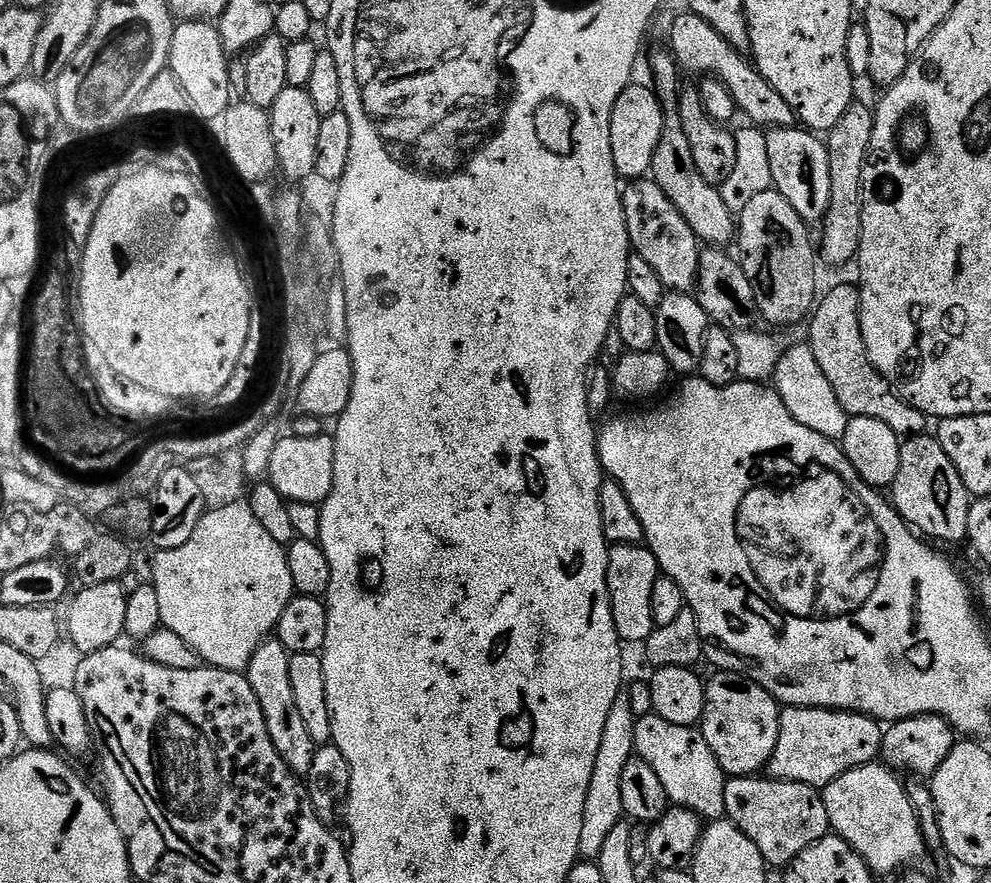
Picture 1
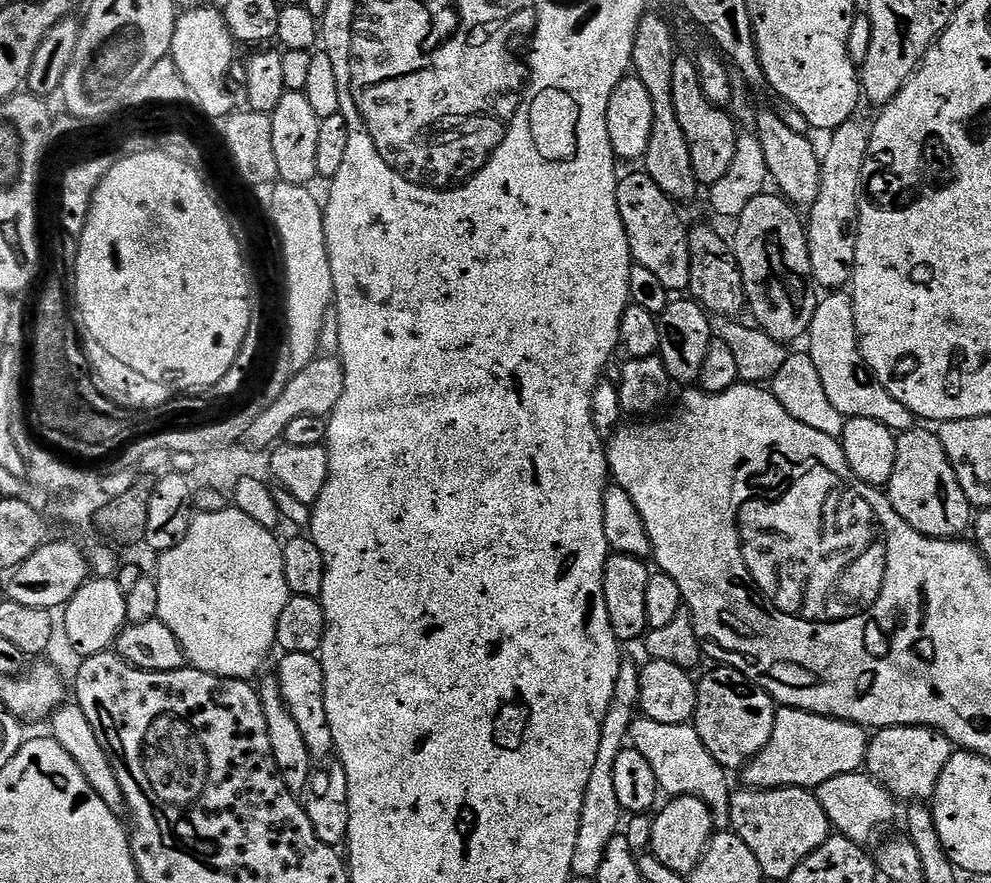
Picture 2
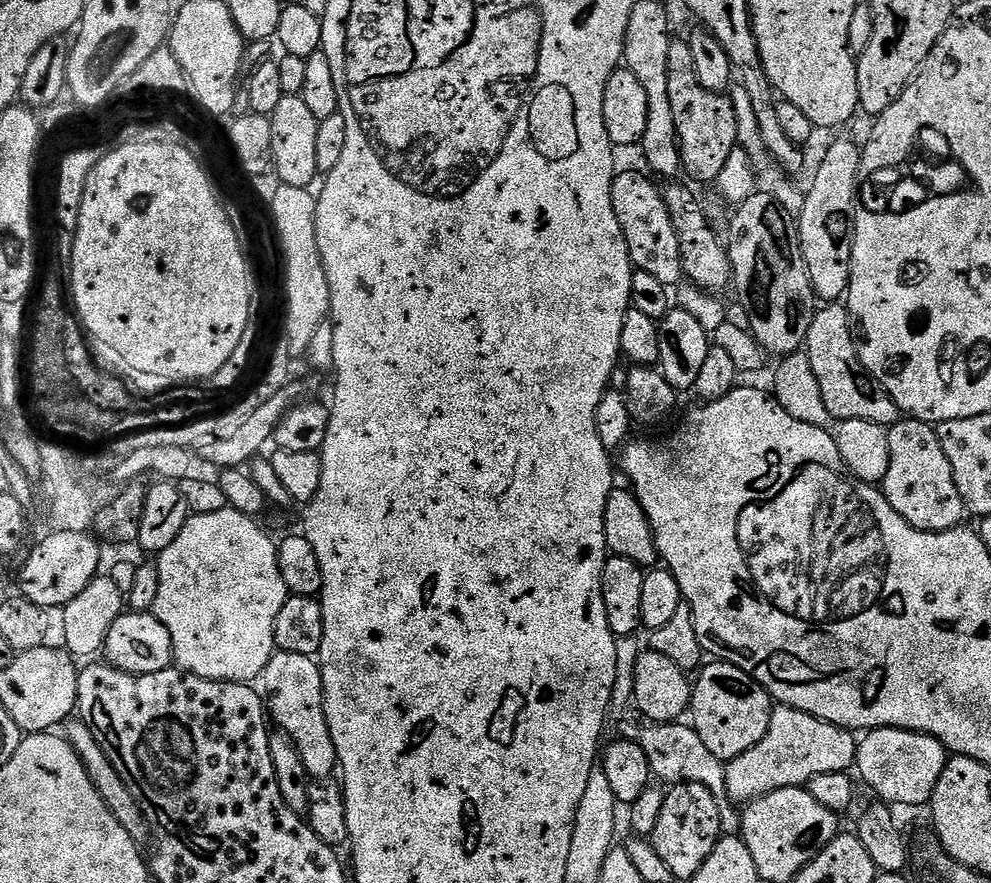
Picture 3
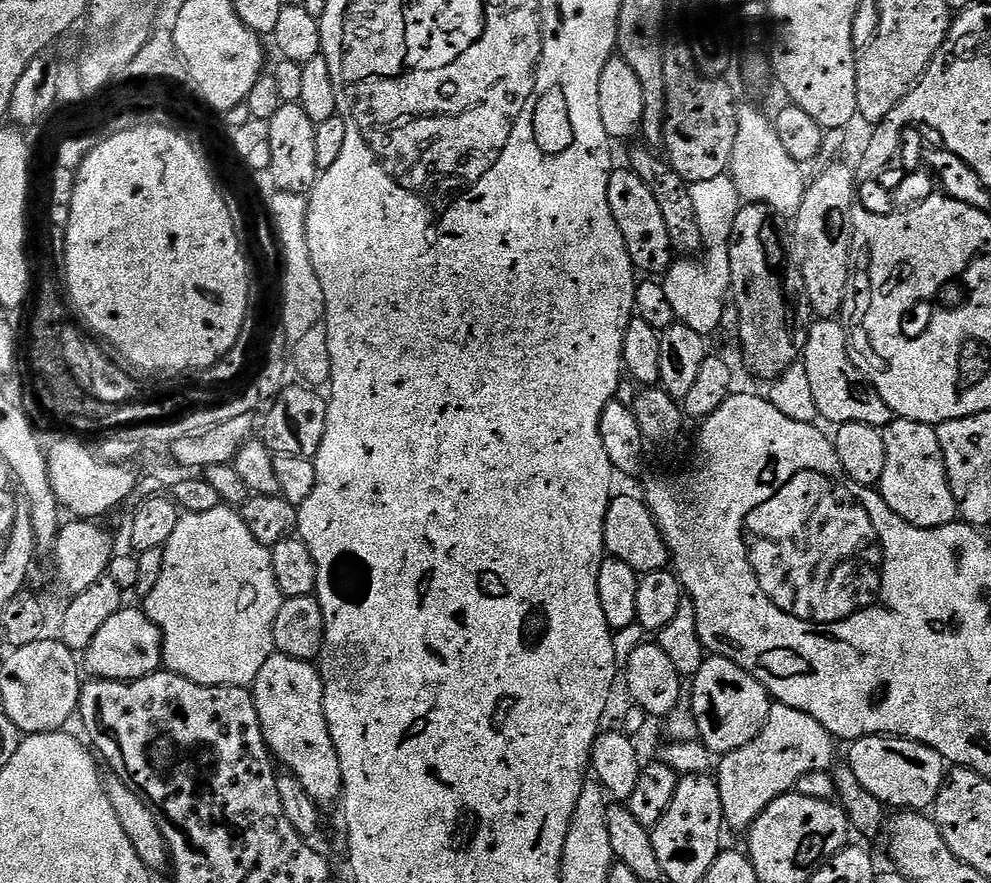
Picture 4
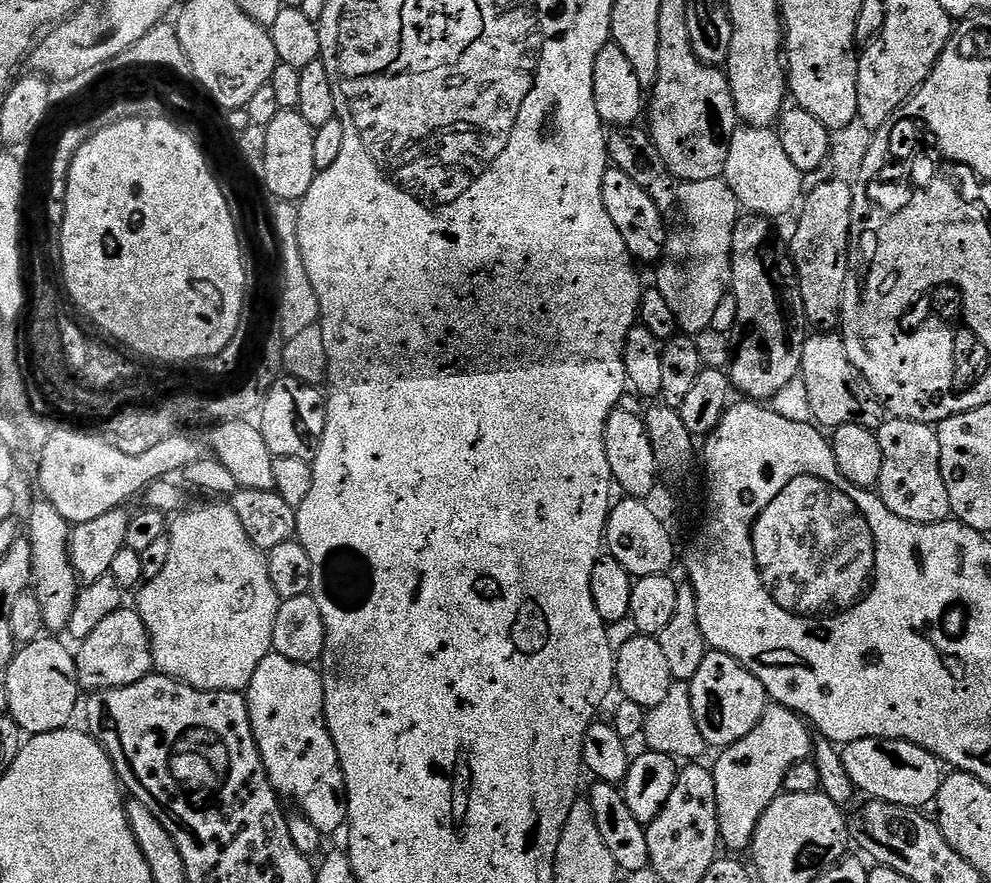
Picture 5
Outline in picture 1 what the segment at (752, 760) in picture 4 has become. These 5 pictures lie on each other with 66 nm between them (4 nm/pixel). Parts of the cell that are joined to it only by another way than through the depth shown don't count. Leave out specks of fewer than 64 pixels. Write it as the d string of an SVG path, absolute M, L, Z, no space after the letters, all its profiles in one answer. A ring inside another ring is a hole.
M785 707L780 714L778 742L774 746L774 754L768 759L767 775L773 780L789 780L823 790L827 784L834 782L842 774L873 763L881 755L884 734L885 729L881 721L863 716L860 712L834 712L830 708Z

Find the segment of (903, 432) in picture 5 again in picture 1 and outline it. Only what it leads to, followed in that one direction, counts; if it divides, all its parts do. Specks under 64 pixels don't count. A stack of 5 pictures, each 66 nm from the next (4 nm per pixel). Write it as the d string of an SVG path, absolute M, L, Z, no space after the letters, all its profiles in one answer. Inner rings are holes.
M935 435L907 437L900 445L900 453L902 462L898 462L898 478L892 483L890 500L902 519L929 541L967 541L970 497L962 478L958 478L958 470L954 470L954 462L946 458L946 450L942 450Z

